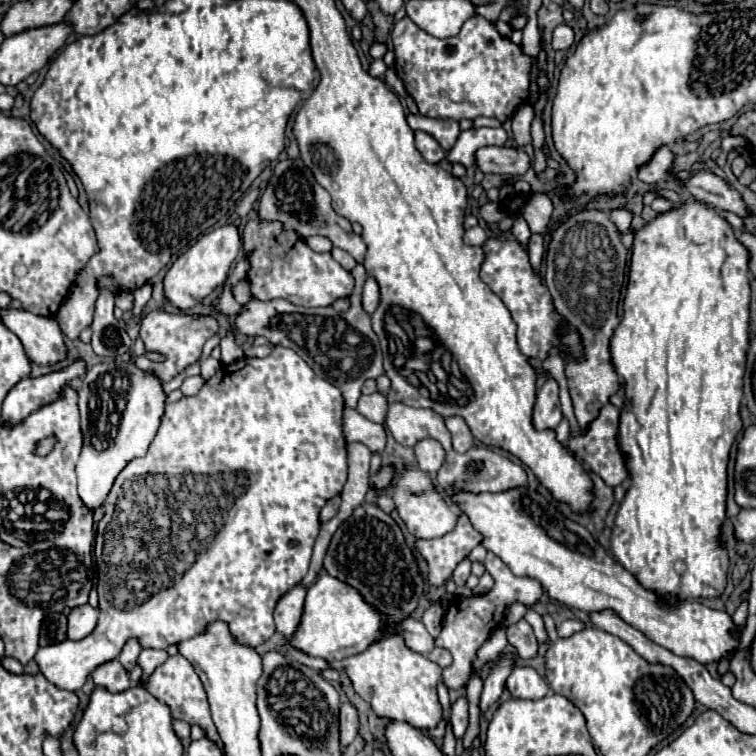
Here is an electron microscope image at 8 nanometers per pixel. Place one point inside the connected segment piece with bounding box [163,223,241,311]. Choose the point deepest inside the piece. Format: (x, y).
(203, 267)

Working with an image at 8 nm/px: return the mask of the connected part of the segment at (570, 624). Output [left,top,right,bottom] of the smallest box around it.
[557,619,585,637]

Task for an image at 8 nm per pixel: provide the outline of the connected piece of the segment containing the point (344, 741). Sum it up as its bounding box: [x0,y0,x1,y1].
[339,703,359,747]

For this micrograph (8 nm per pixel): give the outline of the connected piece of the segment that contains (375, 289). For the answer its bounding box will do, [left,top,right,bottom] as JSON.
[363,277,379,313]

